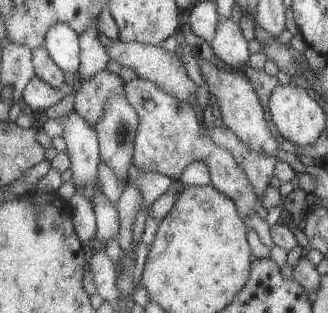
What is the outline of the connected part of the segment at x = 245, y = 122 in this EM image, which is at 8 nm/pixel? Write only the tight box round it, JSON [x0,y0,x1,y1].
[198,60,279,155]

